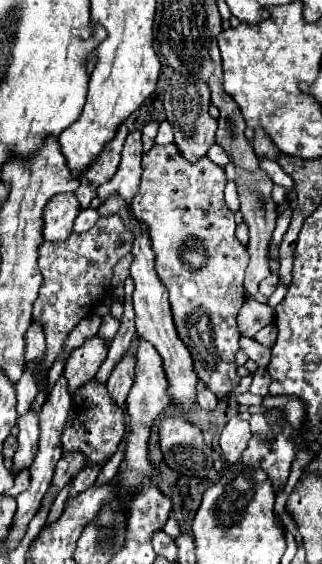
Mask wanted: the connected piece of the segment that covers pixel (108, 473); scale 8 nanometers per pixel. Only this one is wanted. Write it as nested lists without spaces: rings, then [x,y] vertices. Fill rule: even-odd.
[[[120,443],[120,451],[104,465],[104,469],[100,471],[100,475],[98,475],[98,485],[104,485],[104,483],[108,483],[108,481],[112,481],[114,477],[116,477],[116,473],[118,473],[118,467],[120,467],[120,463],[122,463],[122,455],[124,455],[124,443]]]

